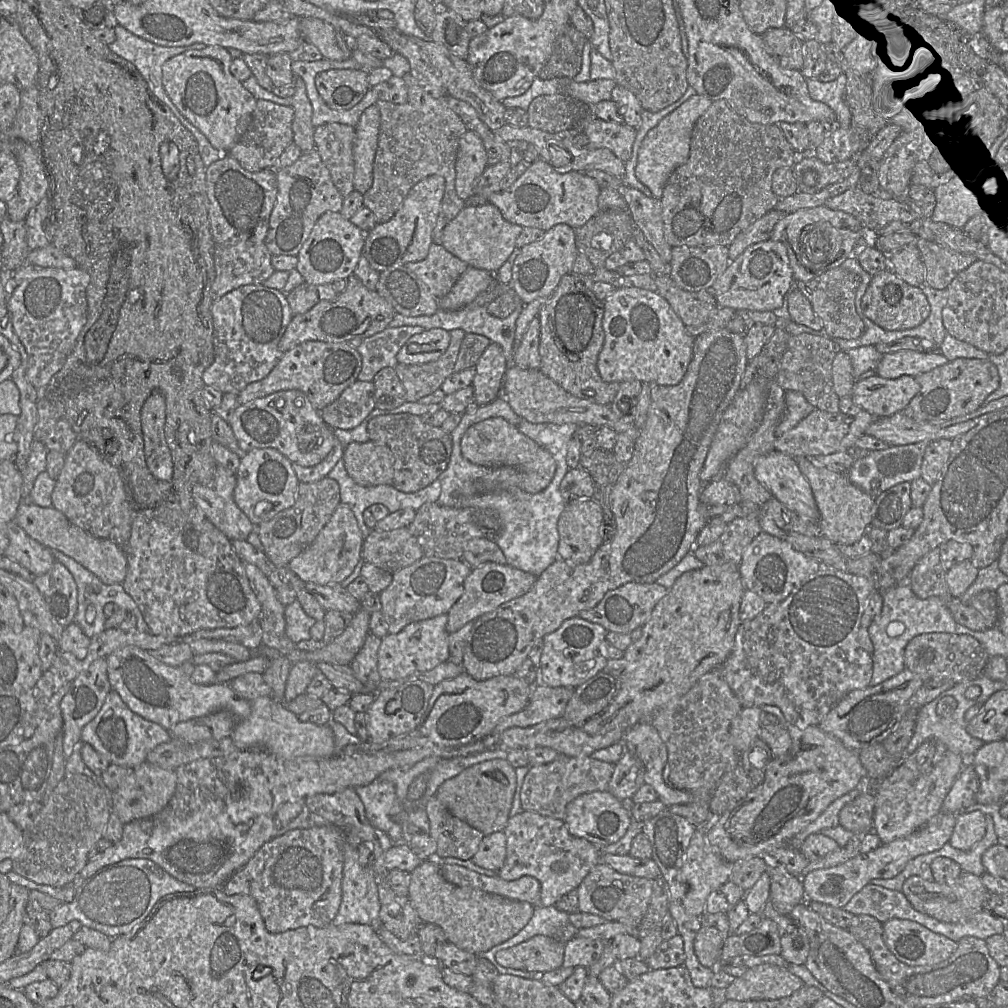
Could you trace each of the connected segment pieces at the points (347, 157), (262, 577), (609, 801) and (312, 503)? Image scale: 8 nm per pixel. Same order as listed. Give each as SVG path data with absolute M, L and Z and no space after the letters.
M326 123L314 129L315 149L330 172L331 179L343 198L354 191L353 145L355 127Z
M246 562L244 568L261 607L259 622L262 628L262 645L277 649L283 655L289 654L296 648L296 644L286 634L285 606L268 577L257 566Z
M594 791L582 794L566 806L564 822L571 835L584 838L603 848L620 840L628 830L632 817L622 802L608 791Z
M328 476L315 482L299 482L295 503L256 527L269 560L275 566L288 566L294 557L314 541L340 502L339 484Z

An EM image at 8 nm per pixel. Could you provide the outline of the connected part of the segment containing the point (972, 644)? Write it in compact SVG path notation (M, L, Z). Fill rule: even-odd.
M945 632L924 633L913 637L905 647L905 669L919 674L924 681L949 678L954 683L977 679L989 660L982 644L970 635Z

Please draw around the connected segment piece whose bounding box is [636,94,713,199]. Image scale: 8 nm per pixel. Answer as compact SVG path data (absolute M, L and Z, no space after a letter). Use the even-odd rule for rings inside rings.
M695 94L665 116L644 137L638 151L636 176L643 184L649 187L653 197L661 199L665 184L671 173L688 161L694 125L711 106L712 102L709 98Z

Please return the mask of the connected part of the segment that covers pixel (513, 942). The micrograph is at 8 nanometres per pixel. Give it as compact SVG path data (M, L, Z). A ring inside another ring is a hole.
M555 905L549 907L535 907L534 913L526 924L515 936L483 952L479 958L489 960L498 970L499 974L513 975L524 979L541 980L546 972L529 972L505 968L497 963L496 954L498 951L506 950L525 942L537 935L553 938L559 942L567 943L575 938L579 929L575 928L569 921L569 914L558 910Z

